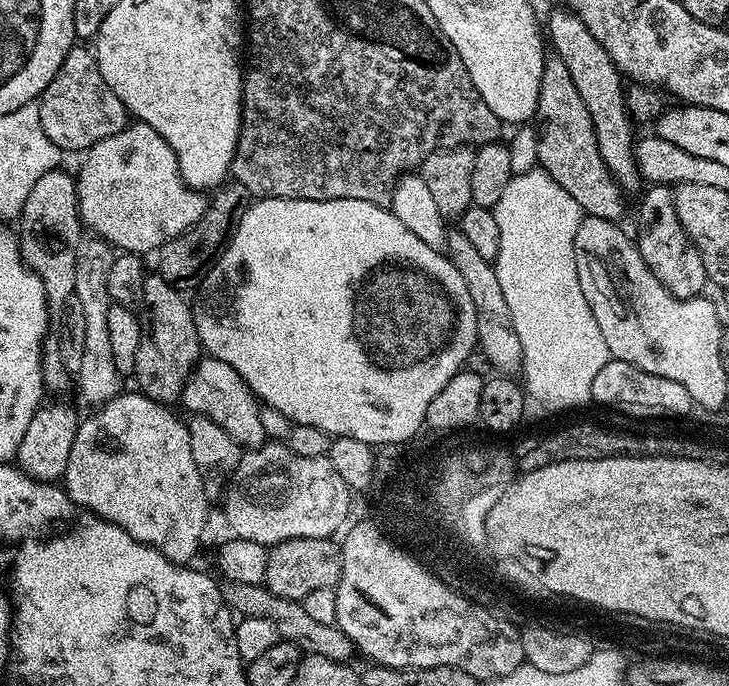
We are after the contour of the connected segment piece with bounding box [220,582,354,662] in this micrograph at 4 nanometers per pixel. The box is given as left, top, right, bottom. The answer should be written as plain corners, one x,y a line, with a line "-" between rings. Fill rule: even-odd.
224,582
220,584
220,593
237,617
249,616
270,621
278,629
280,639
288,640
294,646
298,646
301,653
345,662
353,659
351,656
354,656
354,649
350,638
346,638
346,634
342,634
342,630
335,624
318,622
316,619
310,618
310,614
306,614
304,605
299,600
276,596
264,584
229,584

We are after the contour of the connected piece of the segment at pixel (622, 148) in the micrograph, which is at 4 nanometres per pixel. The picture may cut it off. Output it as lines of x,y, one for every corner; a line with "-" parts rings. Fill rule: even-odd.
557,6
546,16
546,40
551,51
566,62
566,70
570,70
570,78
578,94
582,94
582,102
586,102
586,110
590,110
590,118
594,122
594,134
598,138
598,150
602,160
612,172
612,176
619,182
621,188
631,190
639,189
642,177
636,169
636,154
634,151
634,135
632,127
634,121
628,114
626,103
626,86
622,81
622,73
615,62
606,54
602,42
586,30
586,22
578,18
569,8

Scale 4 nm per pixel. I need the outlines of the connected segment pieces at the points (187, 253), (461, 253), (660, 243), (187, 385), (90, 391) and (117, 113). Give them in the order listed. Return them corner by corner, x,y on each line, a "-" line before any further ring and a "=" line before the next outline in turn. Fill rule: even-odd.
224,182
211,193
208,209
178,238
166,242
158,250
160,268
158,275
166,278
174,287
181,290
195,289
214,270
218,258
228,249
233,234
238,230
238,222
242,222
242,214
252,205
254,197
246,190
246,186
235,182
-
213,195
213,196
212,196
=
458,230
448,233
446,245
448,260
462,274
470,289
470,298
474,301
474,312
476,314
476,325
478,326
479,351
484,351
484,356
490,363
504,374
516,374
521,371
524,359
522,358
522,344
518,342
518,334
514,330
514,322
510,318
510,306
506,306
506,298
502,295
502,285
498,282
495,263
482,254
471,244
470,238
=
653,184
645,187
643,192
640,209
636,212
634,239
646,266
650,266
654,278
658,278
660,284
670,290
670,294
683,300
701,295
705,291
703,288
709,287
710,281
698,250
686,230
682,230
682,222
678,222
678,210
672,197
673,189
667,184
=
205,355
197,362
191,376
184,381
182,404
189,408
189,413
218,422
218,426
222,426
222,430
226,430
226,434
230,434
230,438
234,438
241,449
259,448
265,443
266,435
260,417
261,405
256,395
246,386
234,366
226,366
226,362
218,358
=
92,234
81,239
78,246
78,267
74,273
74,299
82,305
82,314
86,314
86,350
82,350
82,366
74,373
74,384
80,387
84,400
91,406
105,404
120,395
122,377
114,366
114,349
110,346
110,334
106,314
108,313
108,287
106,281
110,275
110,266
114,266
117,253
111,244
=
73,46
69,50
58,74
54,74
50,86
46,86
38,101
46,138
65,153
83,153
102,138
118,134
130,122
128,107
121,102
118,94
114,94
114,90
110,90
110,86
106,86
106,78
102,78
102,70
98,70
95,55
84,48
87,47

